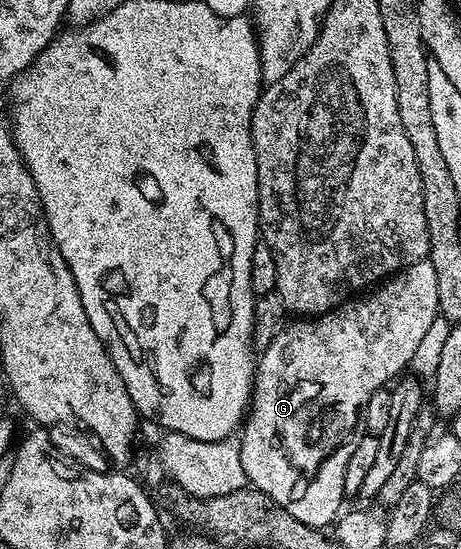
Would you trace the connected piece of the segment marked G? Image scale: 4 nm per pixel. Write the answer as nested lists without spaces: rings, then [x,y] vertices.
[[[428,259],[400,269],[378,287],[358,299],[344,301],[327,313],[284,324],[273,343],[258,354],[251,404],[241,426],[243,438],[237,441],[248,482],[285,507],[293,519],[301,519],[301,523],[314,529],[330,526],[340,512],[345,467],[349,467],[349,455],[353,455],[353,447],[359,442],[361,414],[369,403],[369,395],[394,382],[400,376],[398,373],[410,366],[425,331],[439,314],[437,271],[433,271],[433,263]]]

